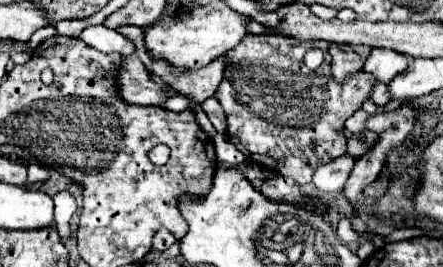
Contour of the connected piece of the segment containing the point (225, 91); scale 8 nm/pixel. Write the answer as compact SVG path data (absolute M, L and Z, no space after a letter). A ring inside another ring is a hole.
M247 35L235 51L227 51L227 67L215 93L227 115L227 137L247 161L261 163L271 173L291 177L299 185L311 183L319 165L345 155L347 139L341 135L341 127L371 97L373 83L377 83L373 75L361 71L339 85L329 71L328 48L325 41L297 43L295 55L287 57L277 53L261 35ZM315 47L325 51L325 61L317 71L307 71L297 55ZM311 143L317 143L317 149L311 149Z

